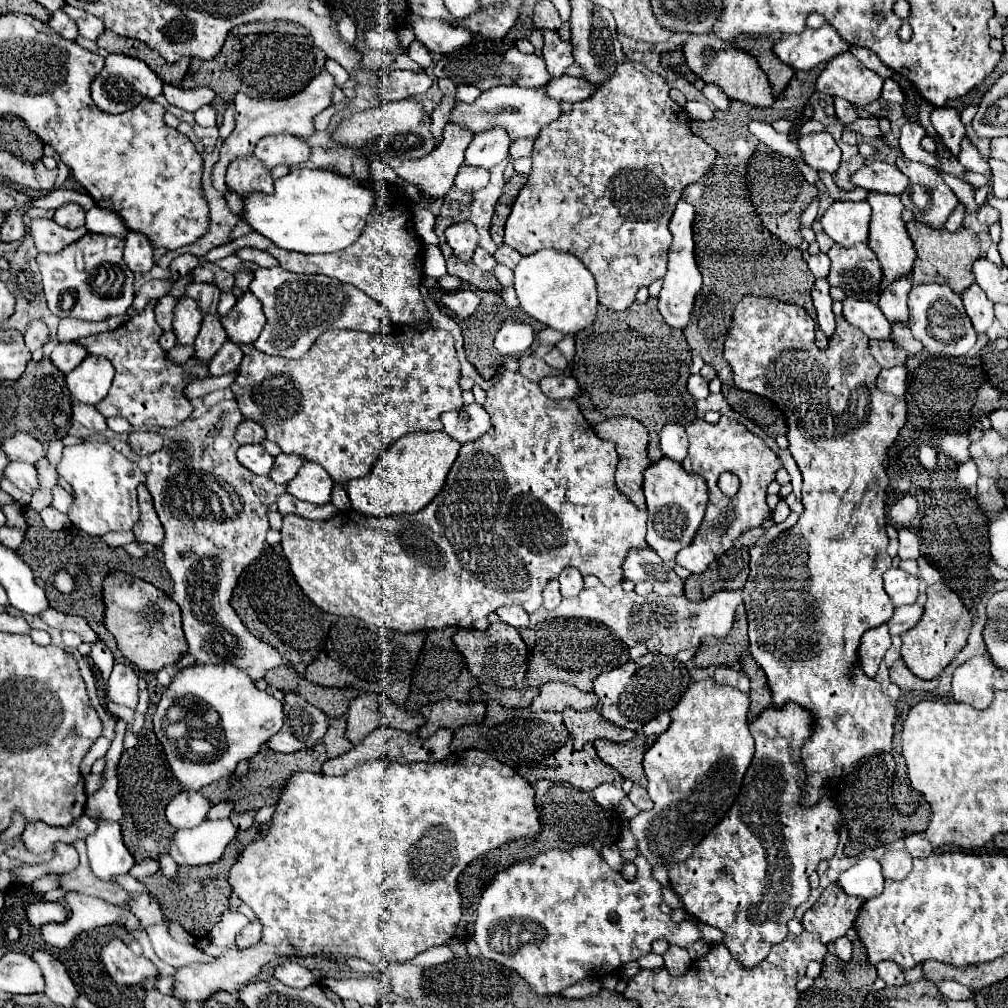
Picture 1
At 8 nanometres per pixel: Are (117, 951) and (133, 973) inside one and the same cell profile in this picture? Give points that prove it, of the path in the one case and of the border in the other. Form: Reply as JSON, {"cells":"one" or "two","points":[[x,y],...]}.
{"cells":"one","points":[[121,963]]}

